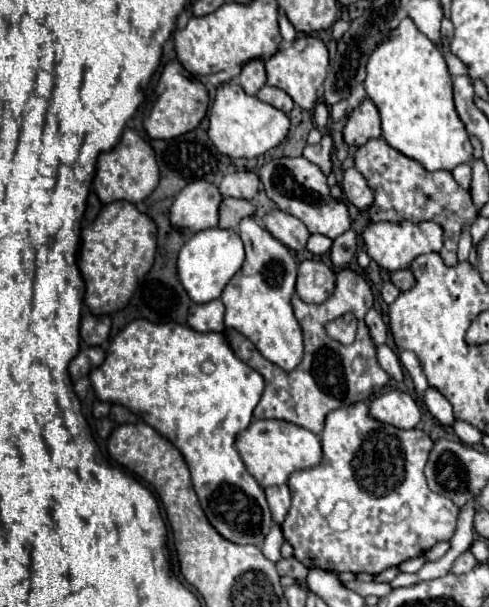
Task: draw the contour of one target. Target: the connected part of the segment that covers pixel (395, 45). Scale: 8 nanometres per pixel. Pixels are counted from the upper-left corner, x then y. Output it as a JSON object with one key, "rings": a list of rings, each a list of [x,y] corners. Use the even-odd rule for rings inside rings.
{"rings":[[[410,17],[402,19],[402,23],[394,31],[390,31],[388,37],[382,43],[378,43],[378,47],[374,47],[374,51],[370,53],[366,65],[364,89],[380,111],[382,137],[386,139],[388,145],[398,149],[406,157],[422,163],[428,171],[438,171],[438,169],[452,171],[456,165],[472,161],[472,145],[468,133],[454,109],[452,77],[446,69],[446,61],[440,49],[424,33],[418,31],[418,27]]]}

